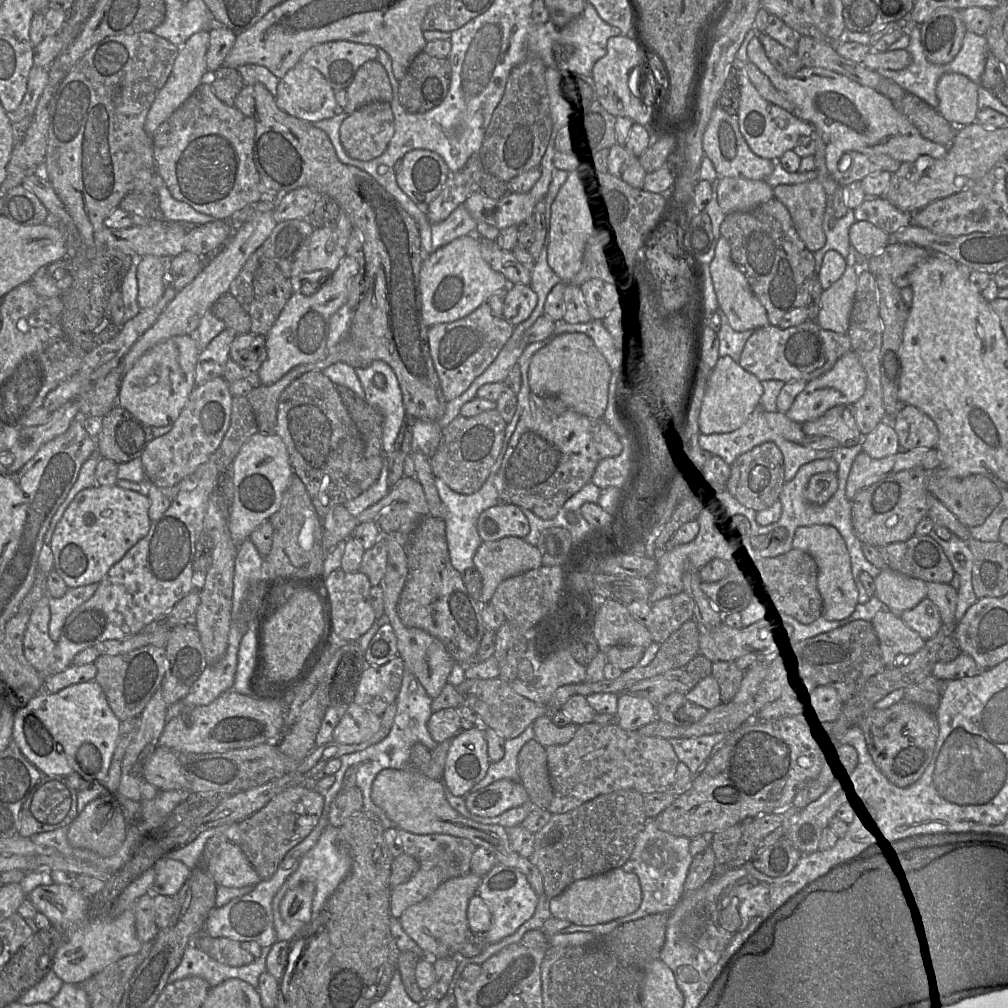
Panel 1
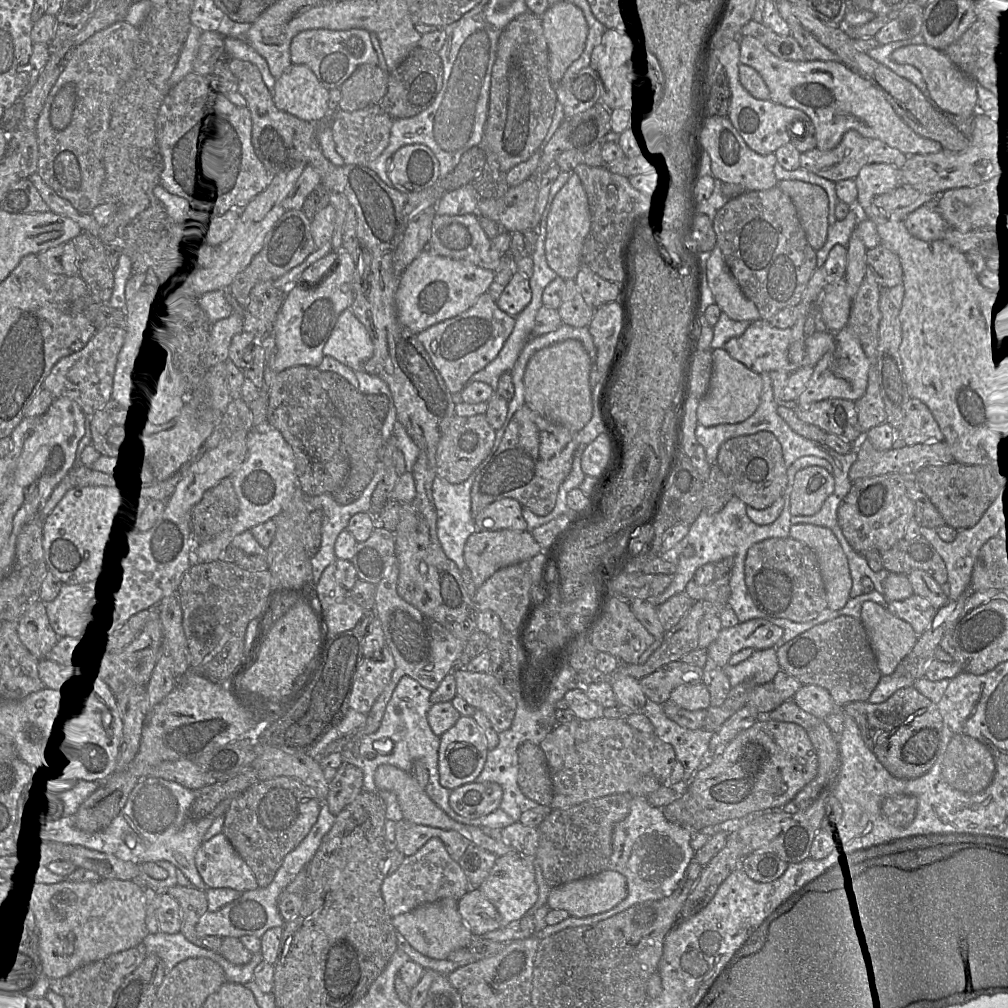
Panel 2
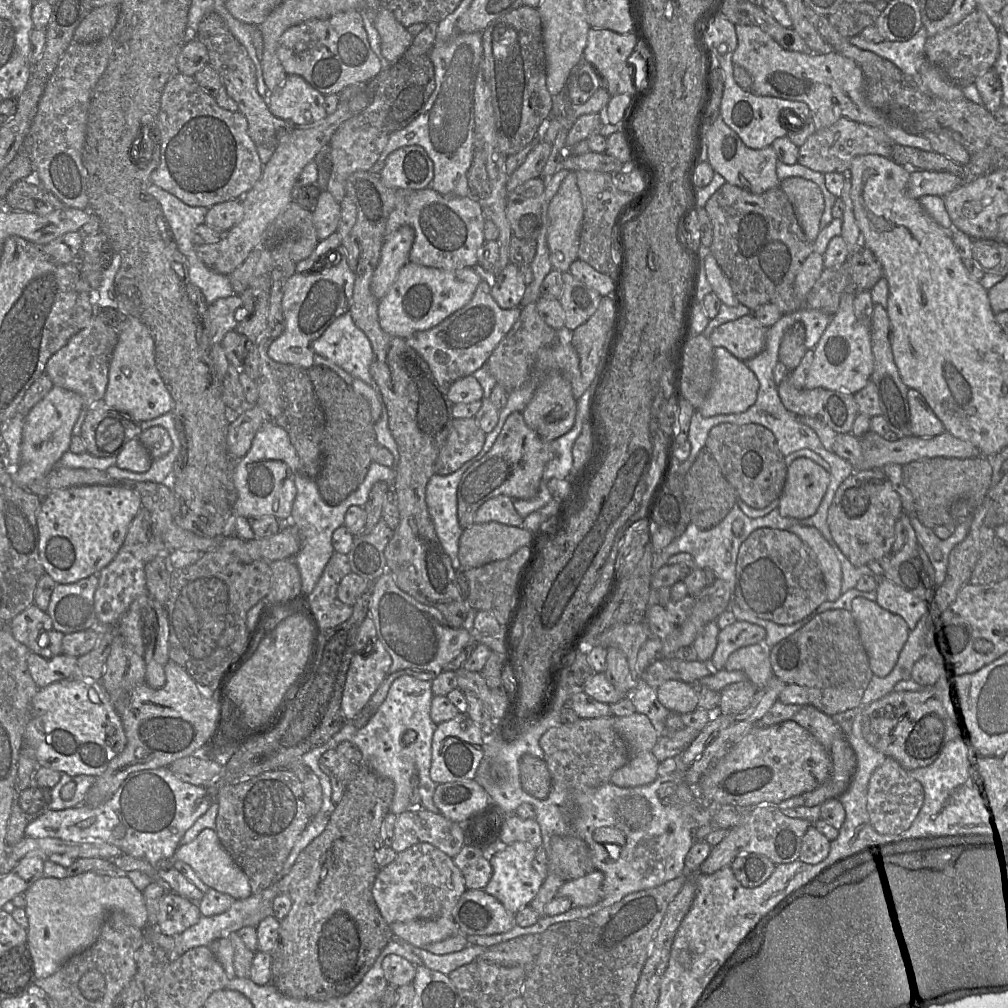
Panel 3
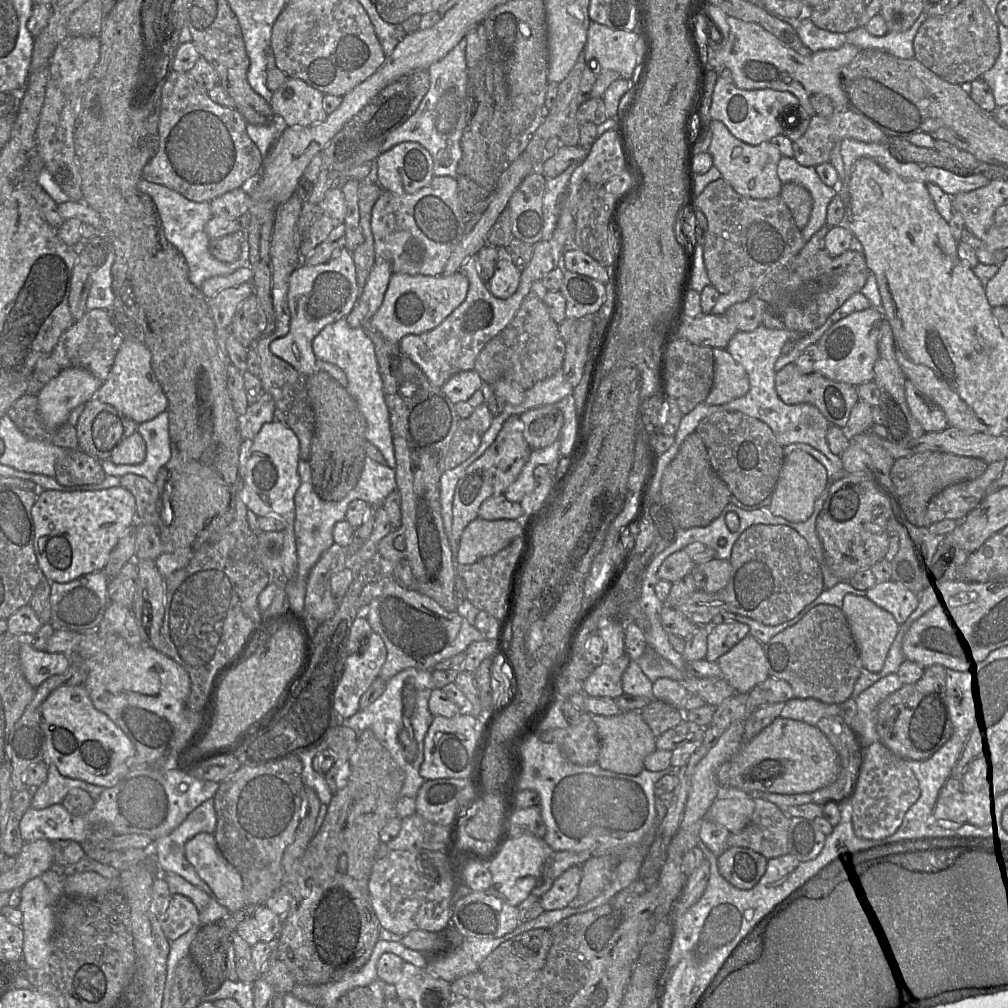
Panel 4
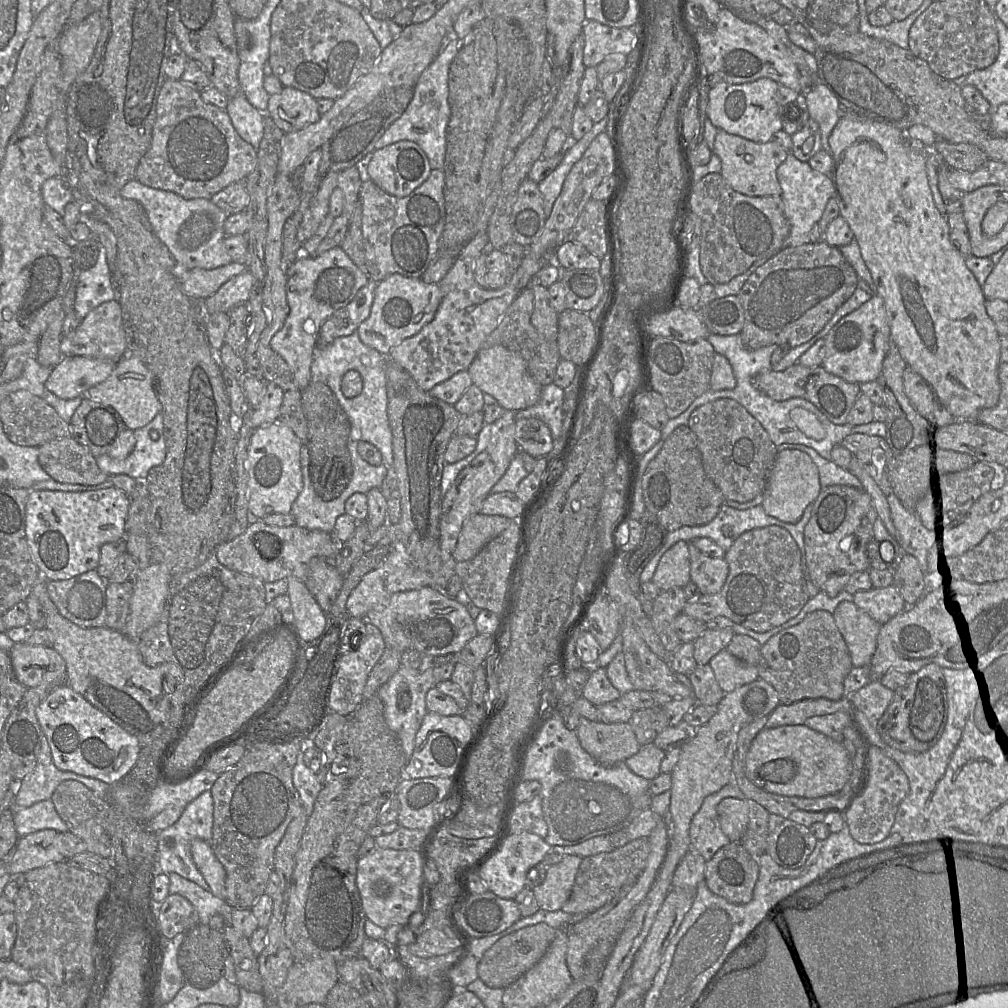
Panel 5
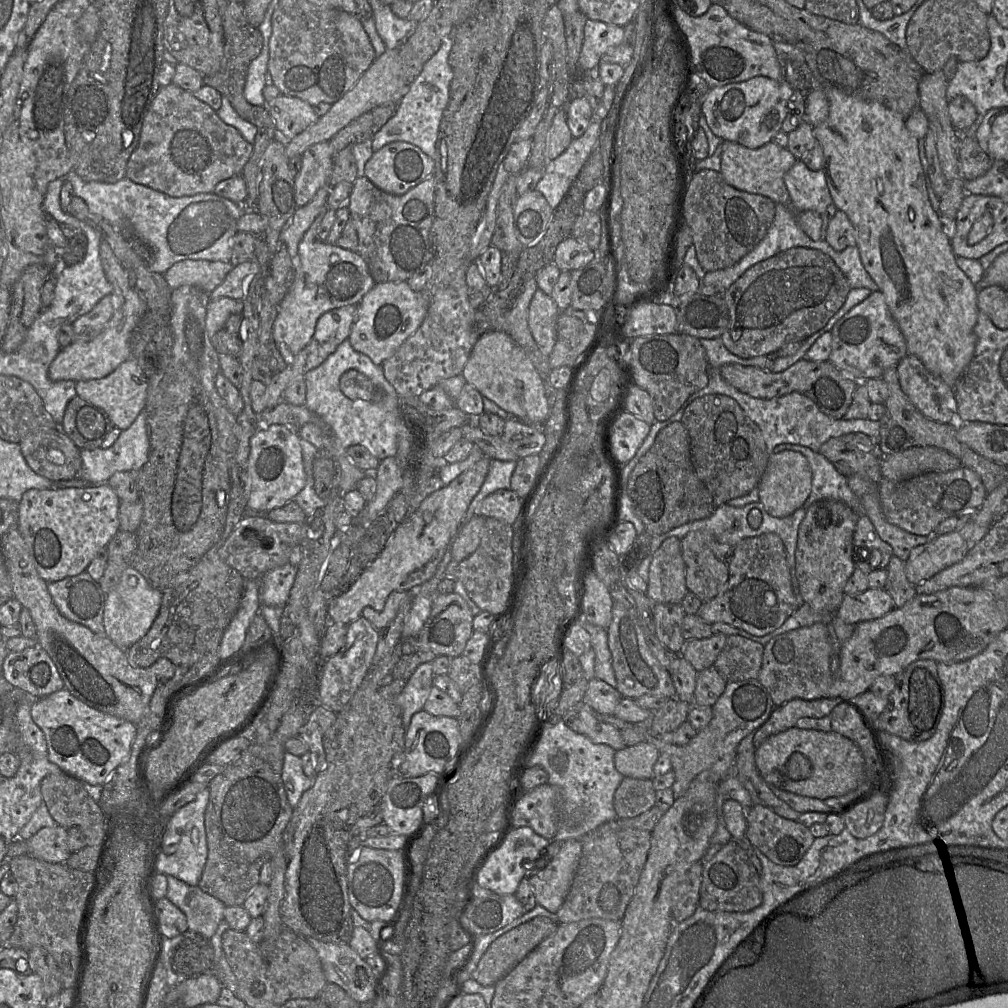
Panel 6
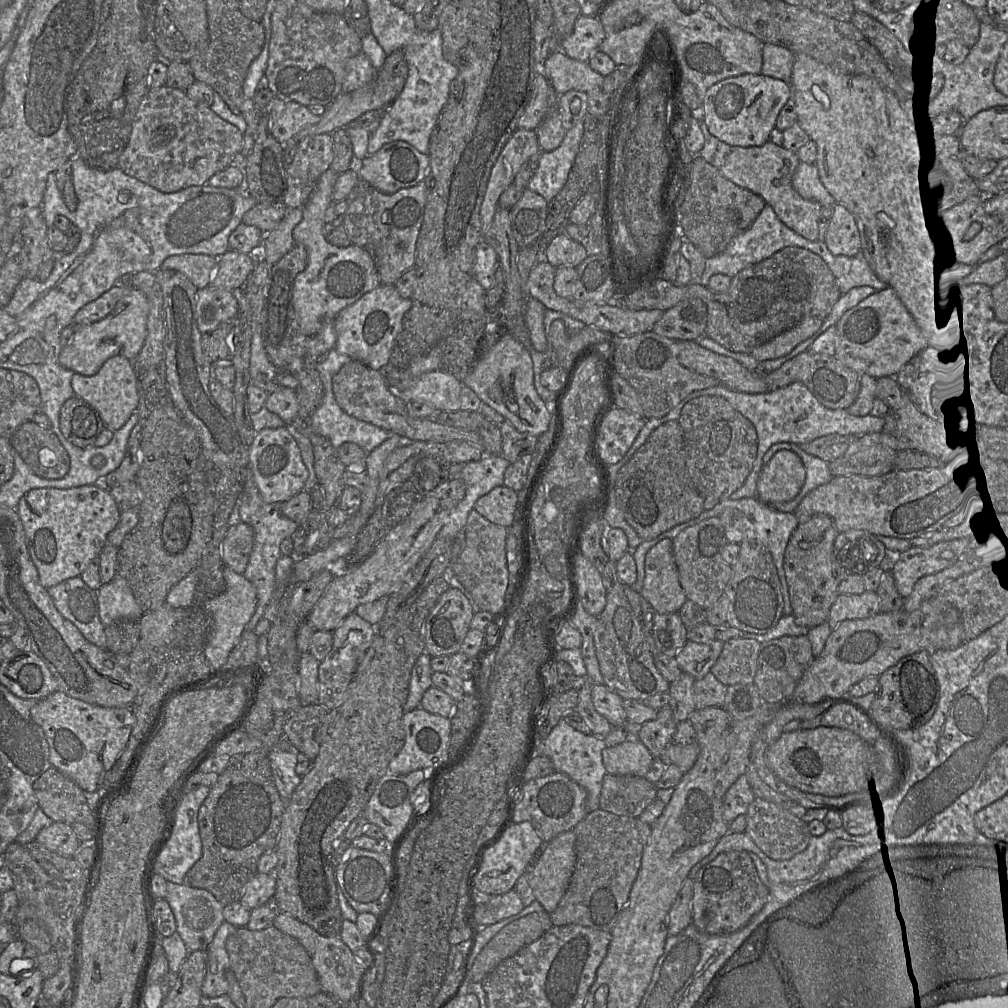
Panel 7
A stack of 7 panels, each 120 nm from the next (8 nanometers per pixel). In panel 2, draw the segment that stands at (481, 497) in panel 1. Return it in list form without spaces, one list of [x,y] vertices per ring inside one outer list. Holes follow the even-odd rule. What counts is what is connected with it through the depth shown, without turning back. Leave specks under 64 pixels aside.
[[[473,474],[464,482],[451,484],[436,476],[432,484],[432,498],[437,513],[437,536],[445,555],[452,560],[461,571],[466,567],[463,551],[467,538],[477,531],[475,519],[471,516],[471,486]]]

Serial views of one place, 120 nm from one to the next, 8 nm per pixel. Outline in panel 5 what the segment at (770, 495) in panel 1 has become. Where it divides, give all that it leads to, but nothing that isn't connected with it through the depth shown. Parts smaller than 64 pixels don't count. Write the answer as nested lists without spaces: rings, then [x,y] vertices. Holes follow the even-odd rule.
[[[730,398],[708,402],[692,412],[687,426],[697,437],[705,473],[722,492],[725,500],[745,503],[763,494],[778,450],[763,426],[740,403]]]

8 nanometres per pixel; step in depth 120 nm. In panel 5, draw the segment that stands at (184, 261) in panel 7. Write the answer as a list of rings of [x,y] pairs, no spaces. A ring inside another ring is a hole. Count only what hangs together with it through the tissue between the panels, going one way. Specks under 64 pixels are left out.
[[[231,262],[214,269],[194,268],[180,280],[185,294],[193,300],[204,300],[214,294],[230,278],[247,270],[245,264]]]

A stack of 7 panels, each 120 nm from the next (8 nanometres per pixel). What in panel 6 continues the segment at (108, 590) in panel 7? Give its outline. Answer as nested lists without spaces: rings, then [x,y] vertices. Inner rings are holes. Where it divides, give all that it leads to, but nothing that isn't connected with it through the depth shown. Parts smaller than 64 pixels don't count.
[[[127,566],[117,585],[106,595],[104,627],[118,647],[127,650],[144,637],[156,619],[163,598],[163,591],[152,587],[135,568]]]

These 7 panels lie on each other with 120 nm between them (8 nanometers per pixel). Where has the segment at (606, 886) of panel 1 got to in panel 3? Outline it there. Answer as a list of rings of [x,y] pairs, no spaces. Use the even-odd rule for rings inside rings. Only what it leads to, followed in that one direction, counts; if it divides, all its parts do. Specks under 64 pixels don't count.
[[[594,870],[583,877],[564,882],[557,895],[569,898],[576,907],[593,906],[602,898],[603,880],[603,873]]]

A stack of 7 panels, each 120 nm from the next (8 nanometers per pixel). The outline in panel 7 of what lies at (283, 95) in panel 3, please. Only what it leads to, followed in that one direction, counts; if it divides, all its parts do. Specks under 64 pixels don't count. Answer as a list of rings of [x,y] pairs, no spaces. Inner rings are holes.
[[[274,98],[264,109],[267,109],[269,115],[271,134],[282,145],[292,141],[301,130],[318,123],[322,118],[313,115],[306,106],[278,98]]]

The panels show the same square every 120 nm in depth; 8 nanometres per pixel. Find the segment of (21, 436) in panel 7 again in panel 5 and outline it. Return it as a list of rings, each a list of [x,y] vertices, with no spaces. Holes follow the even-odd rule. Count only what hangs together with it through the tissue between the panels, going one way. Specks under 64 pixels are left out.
[[[71,436],[48,441],[38,450],[40,466],[58,482],[96,485],[109,477],[100,470],[89,448]]]

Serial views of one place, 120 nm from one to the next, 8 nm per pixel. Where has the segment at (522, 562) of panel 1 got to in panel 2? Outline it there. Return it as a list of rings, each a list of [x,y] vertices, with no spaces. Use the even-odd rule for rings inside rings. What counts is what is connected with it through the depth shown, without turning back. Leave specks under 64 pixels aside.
[[[477,530],[467,538],[463,556],[466,567],[470,570],[474,584],[478,588],[498,569],[529,560],[540,552],[542,552],[541,546],[527,530]]]

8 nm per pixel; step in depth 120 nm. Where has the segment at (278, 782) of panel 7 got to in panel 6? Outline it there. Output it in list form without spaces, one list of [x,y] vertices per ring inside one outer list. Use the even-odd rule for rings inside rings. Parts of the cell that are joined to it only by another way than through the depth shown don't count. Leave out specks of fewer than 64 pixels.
[[[289,752],[284,755],[282,780],[287,799],[293,808],[298,805],[303,793],[315,782],[314,777],[309,777],[304,773],[301,758]]]

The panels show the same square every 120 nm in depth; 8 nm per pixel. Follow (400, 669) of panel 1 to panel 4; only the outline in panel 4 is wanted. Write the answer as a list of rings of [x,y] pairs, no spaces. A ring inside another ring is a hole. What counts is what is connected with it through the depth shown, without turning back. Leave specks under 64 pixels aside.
[[[374,631],[369,635],[362,656],[349,655],[343,676],[334,695],[334,709],[342,718],[349,718],[359,711],[361,696],[379,676],[386,660],[386,647]]]

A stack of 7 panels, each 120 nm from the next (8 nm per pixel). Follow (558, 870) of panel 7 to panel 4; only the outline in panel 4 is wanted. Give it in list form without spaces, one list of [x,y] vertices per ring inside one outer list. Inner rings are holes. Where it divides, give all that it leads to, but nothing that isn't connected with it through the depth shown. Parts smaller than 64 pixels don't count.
[[[572,866],[563,872],[539,898],[542,909],[551,911],[567,907],[578,893],[580,880],[581,866]]]

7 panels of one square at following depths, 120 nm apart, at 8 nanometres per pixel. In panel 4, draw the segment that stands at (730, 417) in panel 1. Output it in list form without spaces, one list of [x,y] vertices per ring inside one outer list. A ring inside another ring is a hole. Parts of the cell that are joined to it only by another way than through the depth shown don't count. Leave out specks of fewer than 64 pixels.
[[[712,349],[713,384],[704,402],[708,405],[721,405],[746,395],[750,384],[744,367],[726,349]]]

